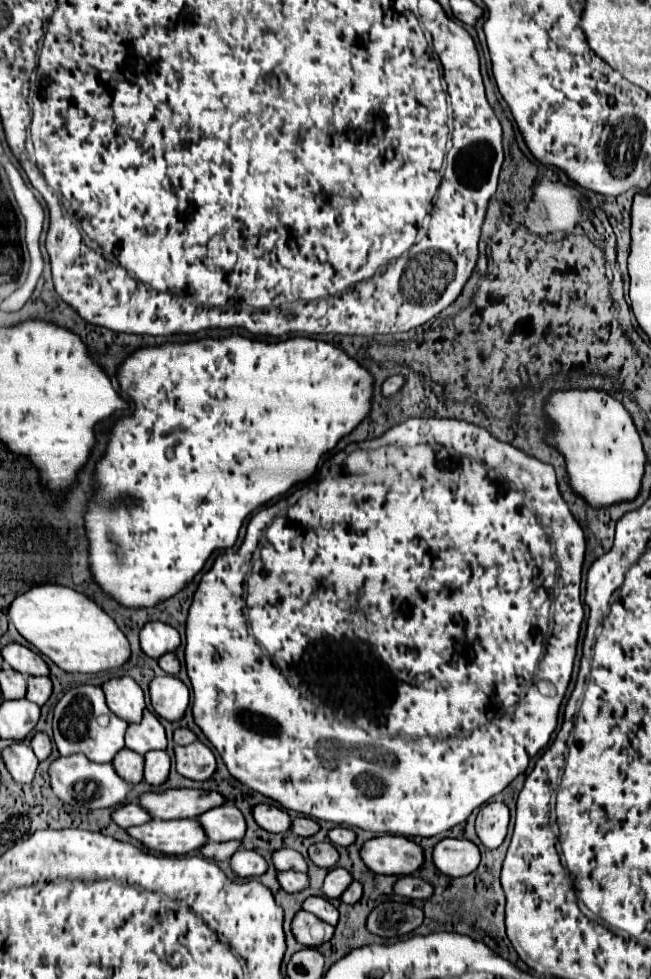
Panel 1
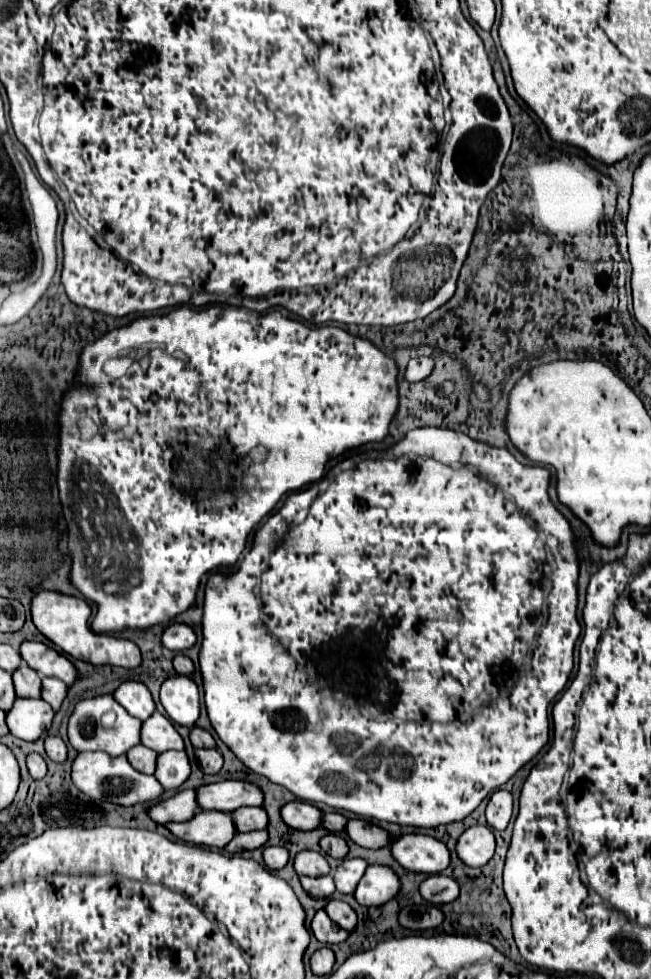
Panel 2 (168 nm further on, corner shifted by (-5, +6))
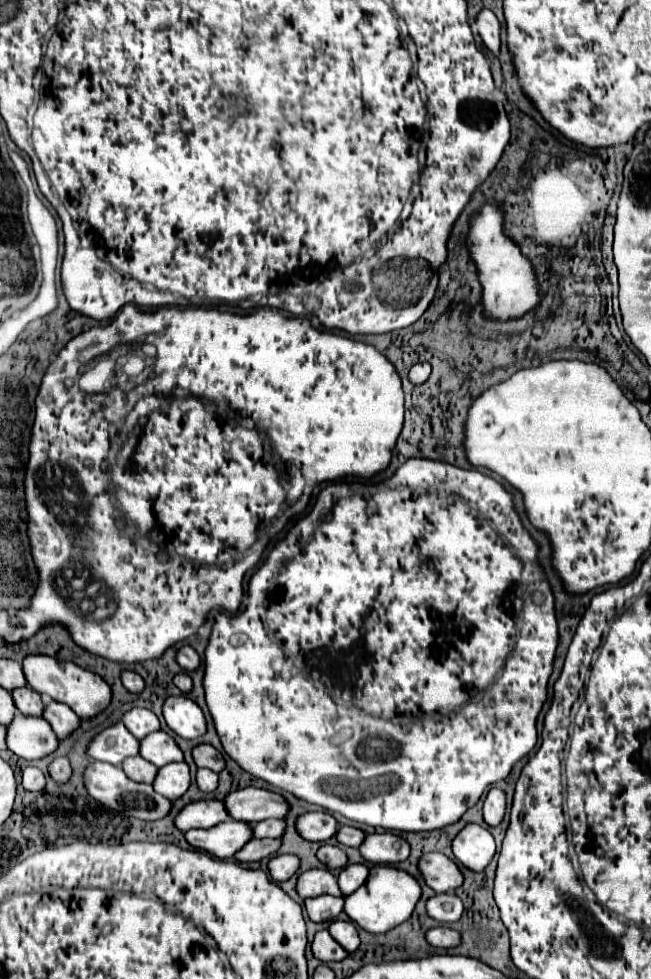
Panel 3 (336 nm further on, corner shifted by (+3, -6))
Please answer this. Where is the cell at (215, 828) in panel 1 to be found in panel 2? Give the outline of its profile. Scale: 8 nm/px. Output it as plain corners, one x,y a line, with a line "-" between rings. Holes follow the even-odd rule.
243,808
231,814
235,818
237,832
251,832
251,830
265,830
269,824
269,816
265,808

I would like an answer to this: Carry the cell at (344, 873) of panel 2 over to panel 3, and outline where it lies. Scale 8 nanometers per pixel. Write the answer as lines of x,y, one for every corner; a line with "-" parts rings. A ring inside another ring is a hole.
351,864
351,866
345,866
341,870
341,874
337,876
337,884
339,884
339,890
343,894
343,898
347,894
351,894
353,890
357,890
365,880
367,880
367,874
369,874
369,868
365,864

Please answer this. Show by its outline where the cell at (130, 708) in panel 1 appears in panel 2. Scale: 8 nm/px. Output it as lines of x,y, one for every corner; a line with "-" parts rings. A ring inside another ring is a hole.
123,682
113,696
131,716
139,720
147,720
155,712
155,702
151,698
151,692
141,682

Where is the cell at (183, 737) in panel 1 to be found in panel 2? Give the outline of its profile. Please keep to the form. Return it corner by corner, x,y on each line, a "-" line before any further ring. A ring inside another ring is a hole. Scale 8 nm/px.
193,728
189,738
191,738
191,742
193,742
195,748
215,748
217,746
215,740
213,740
213,736
207,730
203,730
203,728

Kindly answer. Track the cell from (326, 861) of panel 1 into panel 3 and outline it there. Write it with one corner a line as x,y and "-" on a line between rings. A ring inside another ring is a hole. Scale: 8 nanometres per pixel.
323,844
317,850
317,858
327,866
327,868
343,868
347,864
347,856
339,846
333,844

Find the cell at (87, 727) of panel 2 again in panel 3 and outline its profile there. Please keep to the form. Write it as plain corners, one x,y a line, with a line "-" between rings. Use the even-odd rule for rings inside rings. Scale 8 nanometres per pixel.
123,722
105,728
87,746
87,756
91,760
109,762
115,766
119,766
125,758
137,754
139,754
139,740
133,734
129,734

